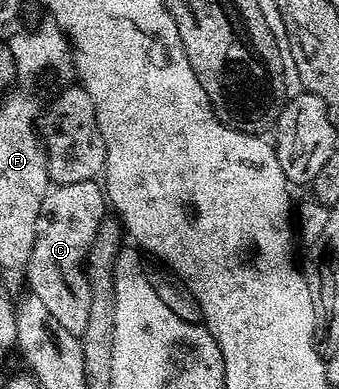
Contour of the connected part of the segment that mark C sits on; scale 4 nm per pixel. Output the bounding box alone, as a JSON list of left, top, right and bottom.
[27,180,107,338]

